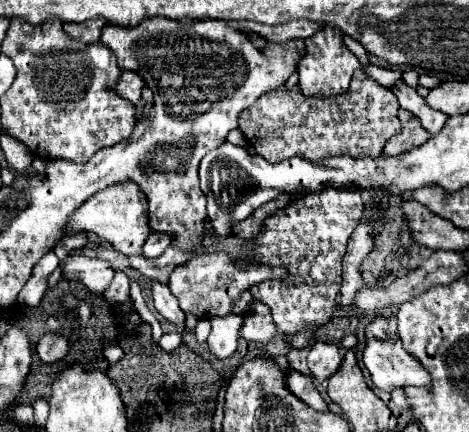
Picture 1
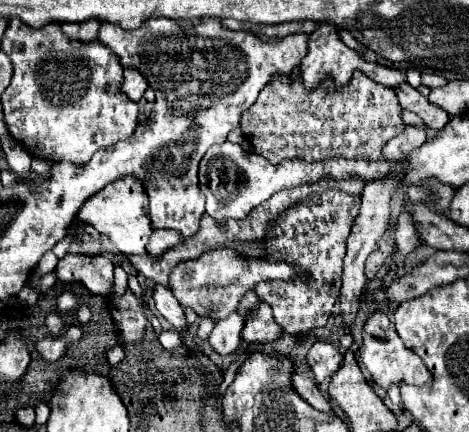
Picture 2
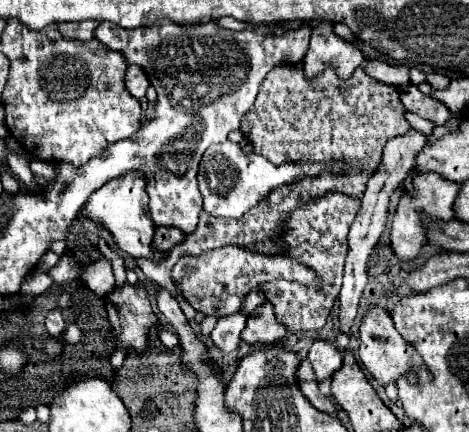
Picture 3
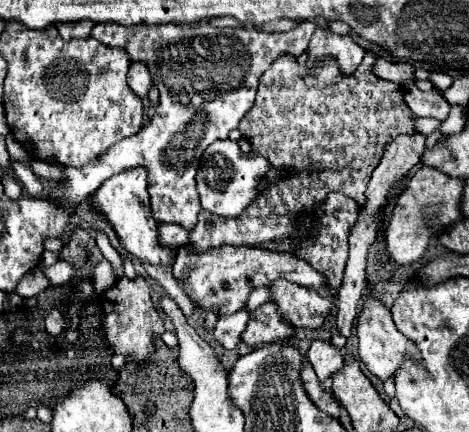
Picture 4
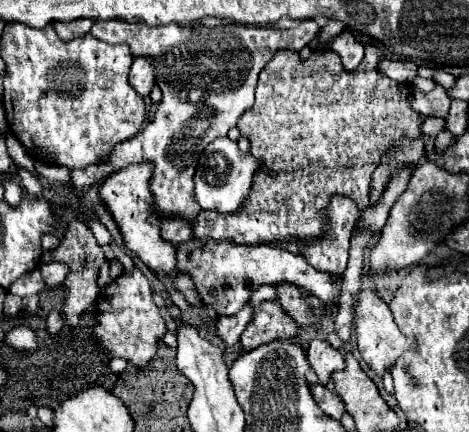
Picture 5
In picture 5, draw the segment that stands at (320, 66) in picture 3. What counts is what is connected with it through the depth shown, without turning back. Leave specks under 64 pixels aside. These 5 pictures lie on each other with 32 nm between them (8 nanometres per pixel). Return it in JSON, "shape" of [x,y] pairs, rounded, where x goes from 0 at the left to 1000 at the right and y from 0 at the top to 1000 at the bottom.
{"shape":[[[729,74],[712,88],[699,93],[699,102],[682,97],[682,83],[674,83],[665,97],[661,97],[661,111],[670,120],[691,120],[691,116],[704,116],[704,120],[716,120],[729,139],[729,153],[733,162],[751,167],[759,162],[759,153],[768,148],[768,139],[776,134],[776,106],[746,79],[746,74]]]}

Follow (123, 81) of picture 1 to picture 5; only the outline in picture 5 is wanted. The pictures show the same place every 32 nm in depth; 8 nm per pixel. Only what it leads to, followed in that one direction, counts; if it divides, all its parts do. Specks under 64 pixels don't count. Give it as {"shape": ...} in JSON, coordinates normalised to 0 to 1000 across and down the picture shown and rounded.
{"shape":[[[290,134],[277,171],[273,171],[273,190],[281,194],[281,204],[290,204],[290,213],[307,227],[320,218],[324,199],[328,199],[328,171],[324,171],[324,139],[320,134]]]}

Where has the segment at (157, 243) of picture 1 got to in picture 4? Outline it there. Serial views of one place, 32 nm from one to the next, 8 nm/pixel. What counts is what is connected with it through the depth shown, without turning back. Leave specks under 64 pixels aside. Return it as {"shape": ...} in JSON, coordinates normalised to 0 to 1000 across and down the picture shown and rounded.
{"shape":[[[341,519],[337,528],[337,556],[362,574],[380,574],[401,560],[401,537],[392,537],[388,523],[371,519]]]}

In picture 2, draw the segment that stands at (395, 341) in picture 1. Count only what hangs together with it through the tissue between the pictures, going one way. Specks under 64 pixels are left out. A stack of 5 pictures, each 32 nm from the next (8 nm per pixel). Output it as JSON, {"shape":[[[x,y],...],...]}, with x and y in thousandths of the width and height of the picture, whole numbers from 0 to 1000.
{"shape":[[[793,722],[785,745],[780,745],[780,755],[776,755],[772,778],[776,778],[776,796],[768,806],[768,833],[776,838],[776,847],[793,866],[793,880],[810,898],[827,903],[832,889],[853,889],[853,884],[900,894],[900,889],[921,880],[921,866],[900,843],[900,833],[878,810],[861,806],[861,792],[853,787],[849,769],[836,759],[836,745],[832,745],[832,736],[823,727]]]}

